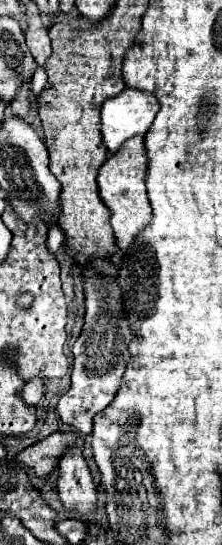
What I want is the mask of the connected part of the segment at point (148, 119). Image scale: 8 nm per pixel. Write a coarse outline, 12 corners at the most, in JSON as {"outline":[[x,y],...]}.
{"outline":[[125,89],[101,109],[109,155],[153,125],[157,99]]}

